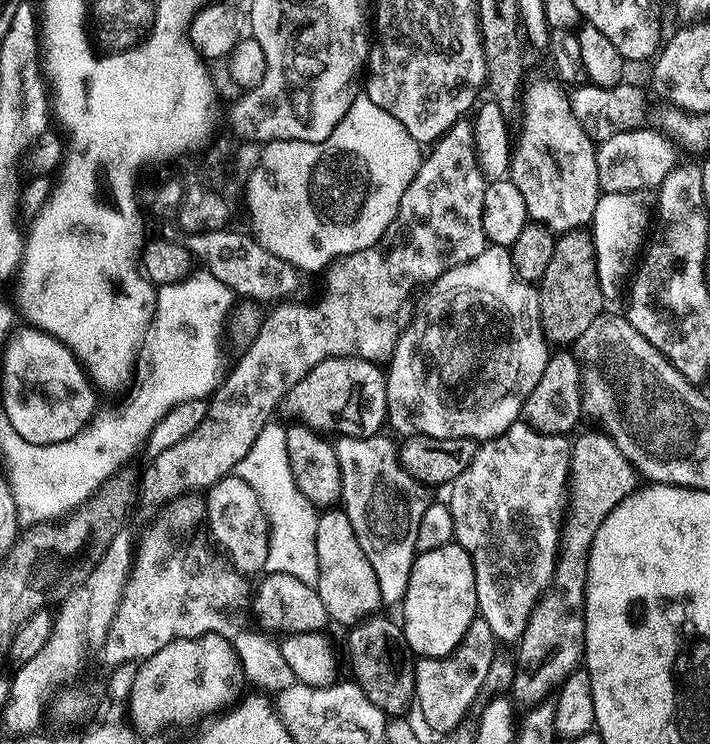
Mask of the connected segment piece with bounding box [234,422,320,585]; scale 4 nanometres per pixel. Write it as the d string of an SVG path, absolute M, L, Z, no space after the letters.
M269 422L254 438L254 446L236 464L234 475L242 478L255 490L260 499L264 516L268 520L268 553L264 568L268 572L290 574L298 582L315 585L318 570L318 546L316 545L316 521L318 509L298 490L294 474L290 470L290 458L286 454L283 423Z

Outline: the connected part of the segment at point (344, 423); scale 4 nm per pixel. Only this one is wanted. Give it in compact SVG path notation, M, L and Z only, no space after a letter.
M332 356L329 360L318 362L288 392L282 401L283 411L292 415L293 421L315 428L321 434L342 436L374 436L385 427L388 419L388 382L386 372L379 363L360 360L356 356Z

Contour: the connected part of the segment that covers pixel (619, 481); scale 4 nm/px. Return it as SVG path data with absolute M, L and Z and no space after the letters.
M595 431L584 432L577 440L571 441L572 471L566 493L566 511L560 525L560 552L556 555L554 574L548 589L540 595L515 649L515 675L510 685L510 699L513 705L520 707L521 704L524 710L545 703L567 676L581 667L584 658L586 570L590 546L606 514L610 514L610 510L614 510L622 498L635 492L638 487L636 468L622 454L622 450L614 446L606 433Z

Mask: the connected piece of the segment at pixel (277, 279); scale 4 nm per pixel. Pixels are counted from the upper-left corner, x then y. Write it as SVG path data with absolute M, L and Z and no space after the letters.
M227 228L218 231L187 233L184 245L207 271L218 278L233 293L240 296L244 294L246 296L243 297L256 302L261 302L260 300L283 301L291 297L288 295L297 290L300 279L302 279L299 269L284 259L270 254L248 232L244 234L234 228Z

